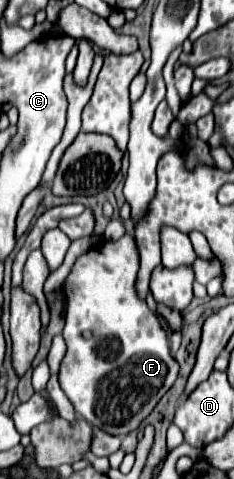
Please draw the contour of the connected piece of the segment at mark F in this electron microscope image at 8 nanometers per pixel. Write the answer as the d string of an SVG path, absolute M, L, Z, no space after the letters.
M124 234L116 242L102 242L82 254L64 282L68 310L62 336L68 348L60 362L58 382L72 402L74 410L88 424L114 436L126 436L130 430L136 430L140 422L154 410L158 400L170 390L178 376L178 364L170 356L166 332L162 330L158 318L150 312L146 302L138 300L136 296L134 282L138 264L140 254L136 240Z

